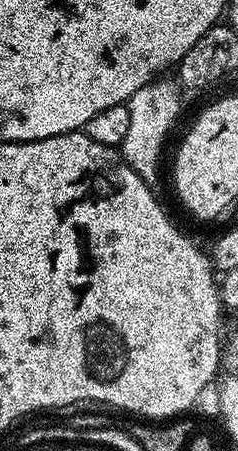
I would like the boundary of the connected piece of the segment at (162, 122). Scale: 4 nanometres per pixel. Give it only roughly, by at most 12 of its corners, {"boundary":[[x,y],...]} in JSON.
{"boundary":[[155,78],[126,103],[123,161],[150,185],[159,176],[180,89]]}

